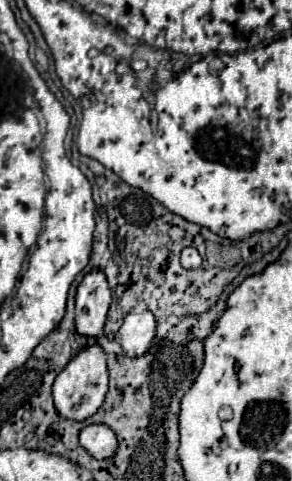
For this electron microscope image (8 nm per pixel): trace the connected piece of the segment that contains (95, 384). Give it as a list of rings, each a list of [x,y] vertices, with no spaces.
[[[89,340],[77,352],[77,356],[57,374],[55,384],[53,384],[55,408],[59,410],[59,414],[63,418],[69,418],[69,420],[87,420],[103,404],[105,394],[107,394],[107,382],[109,382],[109,374],[107,374],[107,356],[105,356],[105,350],[95,340]]]

